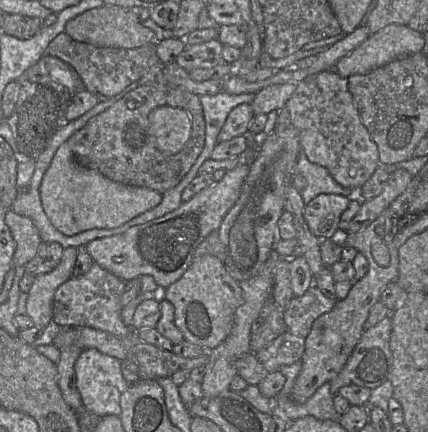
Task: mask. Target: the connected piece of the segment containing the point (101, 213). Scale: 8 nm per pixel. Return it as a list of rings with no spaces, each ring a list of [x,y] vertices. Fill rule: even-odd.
[[[83,127],[57,149],[40,184],[43,210],[59,232],[73,236],[91,229],[116,228],[161,203],[162,194],[157,191],[117,183],[80,166],[74,159],[72,147],[84,135]]]

